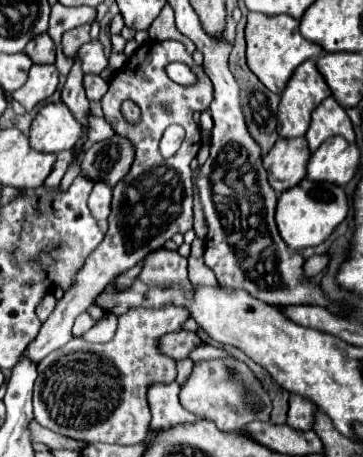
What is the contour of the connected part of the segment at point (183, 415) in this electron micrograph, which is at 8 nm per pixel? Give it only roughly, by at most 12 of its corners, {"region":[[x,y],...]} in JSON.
{"region":[[153,382],[147,402],[153,434],[195,420],[179,404],[179,384]]}

